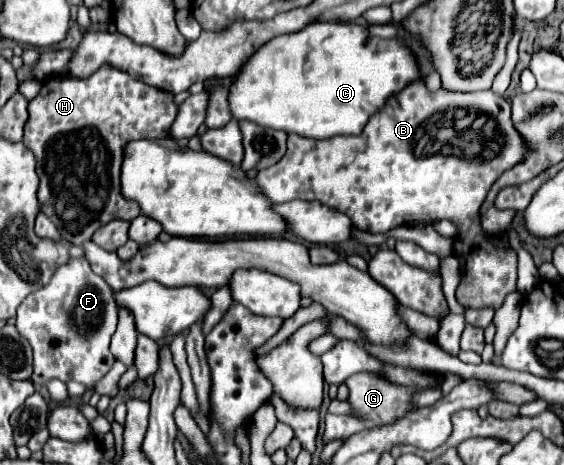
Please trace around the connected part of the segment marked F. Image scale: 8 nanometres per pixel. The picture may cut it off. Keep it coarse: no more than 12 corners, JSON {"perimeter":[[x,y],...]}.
{"perimeter":[[84,258],[16,312],[32,382],[88,390],[116,362],[114,292]]}

